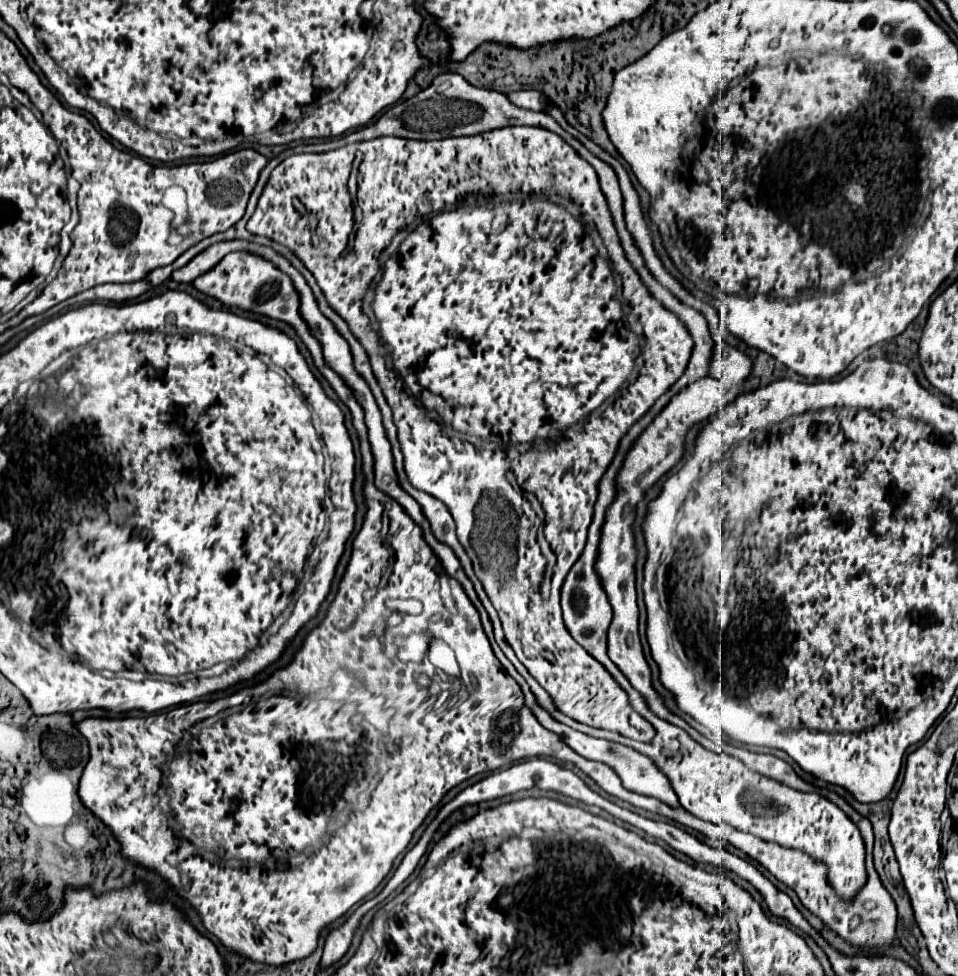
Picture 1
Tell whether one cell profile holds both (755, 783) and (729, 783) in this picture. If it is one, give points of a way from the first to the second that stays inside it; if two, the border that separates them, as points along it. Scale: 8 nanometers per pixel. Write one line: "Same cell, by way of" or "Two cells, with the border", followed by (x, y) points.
Same cell, by way of (742, 782)

